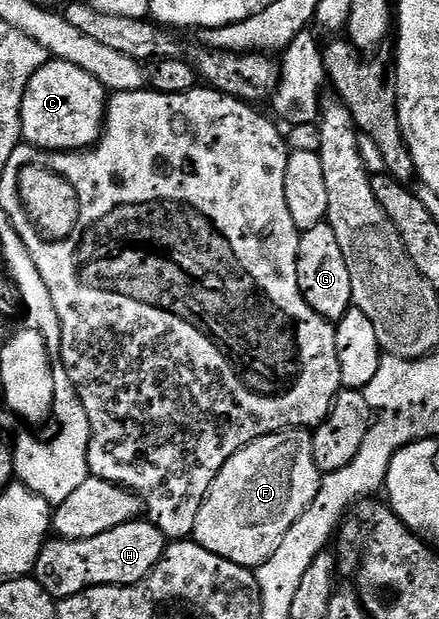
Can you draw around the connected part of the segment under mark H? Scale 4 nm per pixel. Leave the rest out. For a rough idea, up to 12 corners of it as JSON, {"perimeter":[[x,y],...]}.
{"perimeter":[[135,520],[47,541],[32,576],[55,600],[131,586],[168,539]]}

